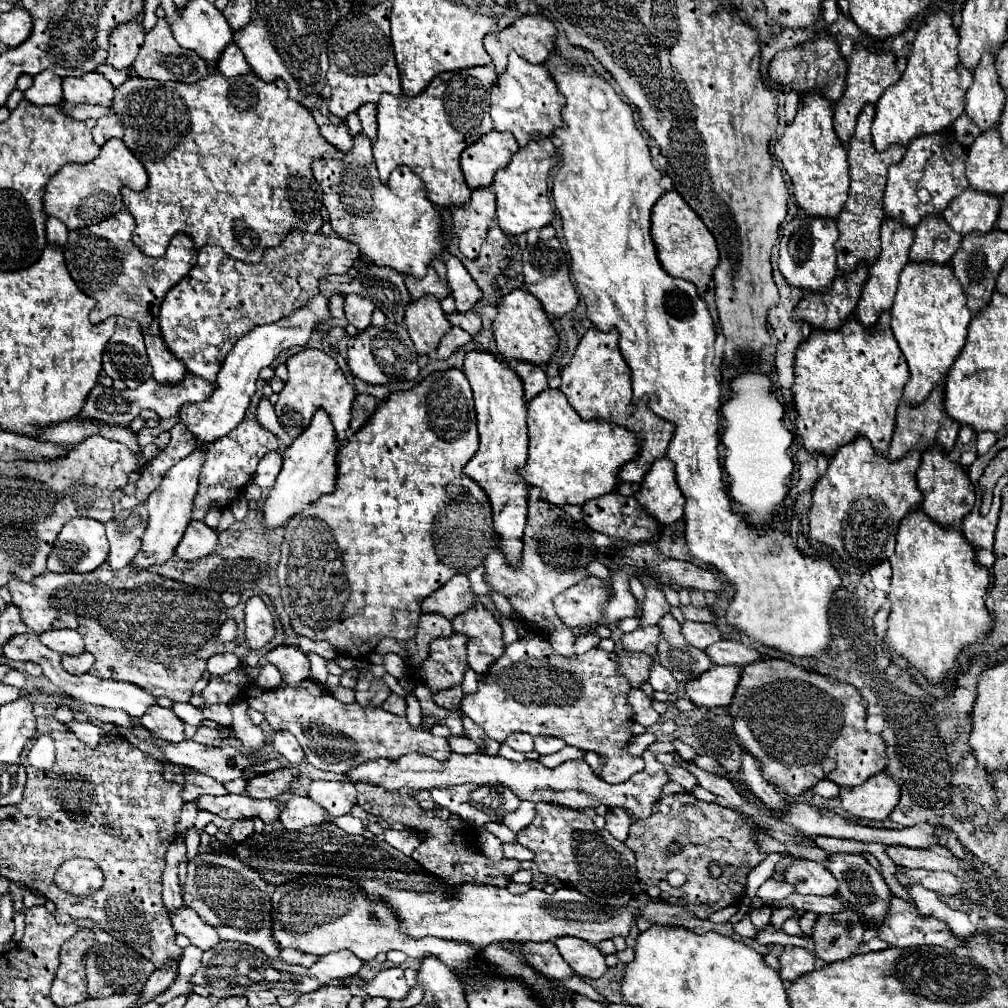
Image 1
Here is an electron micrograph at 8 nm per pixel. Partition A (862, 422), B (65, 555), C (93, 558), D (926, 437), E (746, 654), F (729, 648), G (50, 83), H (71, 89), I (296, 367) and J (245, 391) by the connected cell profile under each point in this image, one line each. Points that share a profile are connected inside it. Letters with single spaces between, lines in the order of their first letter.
A
B C
D
E F
G
H
I
J

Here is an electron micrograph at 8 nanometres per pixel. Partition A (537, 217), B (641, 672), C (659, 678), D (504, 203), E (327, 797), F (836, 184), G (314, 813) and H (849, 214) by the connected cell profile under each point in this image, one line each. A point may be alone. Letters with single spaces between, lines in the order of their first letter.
A D
B
C
E
F
G
H

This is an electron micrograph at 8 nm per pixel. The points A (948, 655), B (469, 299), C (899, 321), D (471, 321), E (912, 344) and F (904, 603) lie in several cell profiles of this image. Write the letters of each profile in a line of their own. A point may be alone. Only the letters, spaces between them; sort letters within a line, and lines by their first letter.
A F
B
C E
D

